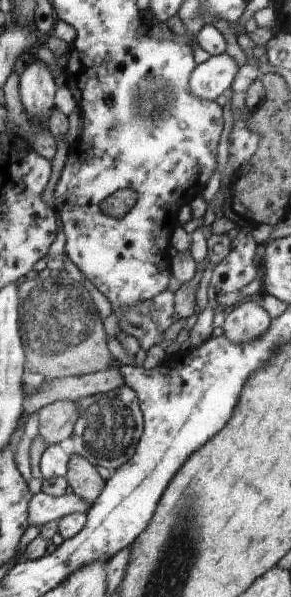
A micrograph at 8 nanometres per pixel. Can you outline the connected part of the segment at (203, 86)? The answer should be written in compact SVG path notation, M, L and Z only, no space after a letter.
M230 54L210 56L194 70L190 81L191 91L198 98L214 101L231 88L240 69Z

